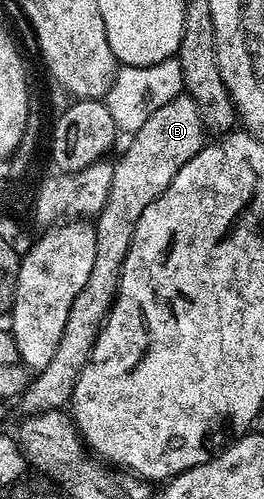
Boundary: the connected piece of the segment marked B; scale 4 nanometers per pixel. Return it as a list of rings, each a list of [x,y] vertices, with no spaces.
[[[181,93],[159,111],[152,112],[148,121],[129,135],[130,143],[126,151],[114,162],[112,188],[108,188],[108,200],[104,208],[96,215],[93,223],[96,236],[96,260],[92,264],[92,272],[88,275],[88,284],[80,288],[76,300],[72,300],[72,308],[68,312],[68,320],[64,324],[64,332],[60,336],[60,344],[56,344],[56,352],[52,360],[42,370],[33,375],[25,392],[20,395],[20,403],[27,415],[42,414],[45,410],[62,410],[69,403],[70,393],[78,379],[98,330],[114,303],[118,294],[118,277],[122,271],[124,256],[130,247],[132,232],[136,228],[136,220],[140,220],[140,212],[159,198],[172,184],[172,176],[192,160],[196,152],[204,145],[204,127],[195,102],[186,93]]]

